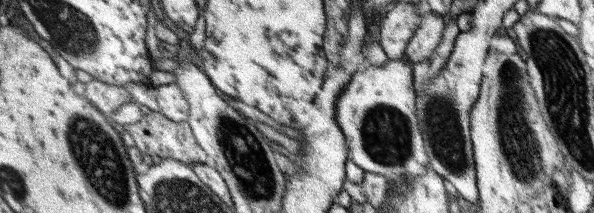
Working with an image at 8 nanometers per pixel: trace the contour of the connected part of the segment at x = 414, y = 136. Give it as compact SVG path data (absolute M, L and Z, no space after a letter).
M390 60L381 67L371 65L363 72L355 72L337 100L338 122L342 122L342 130L346 130L346 142L349 145L349 159L365 172L373 172L384 176L390 182L406 177L422 175L430 166L426 152L424 135L419 131L416 122L417 98L412 88L412 66L406 61Z

